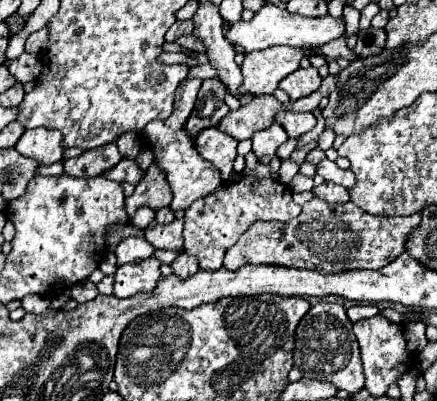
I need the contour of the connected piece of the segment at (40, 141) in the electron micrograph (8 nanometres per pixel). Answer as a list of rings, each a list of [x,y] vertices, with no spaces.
[[[28,129],[18,139],[16,147],[24,157],[36,159],[40,165],[52,165],[62,159],[62,133],[56,129]]]

